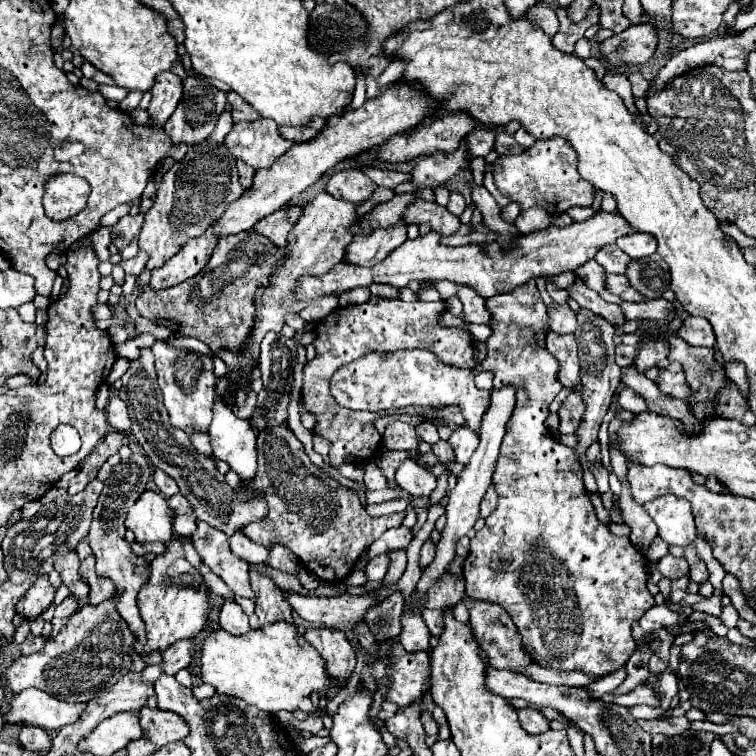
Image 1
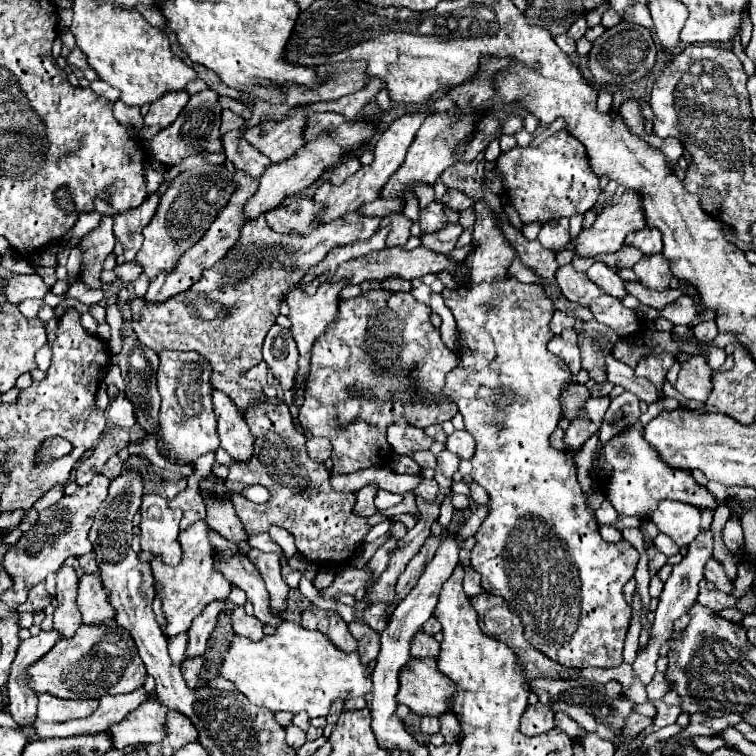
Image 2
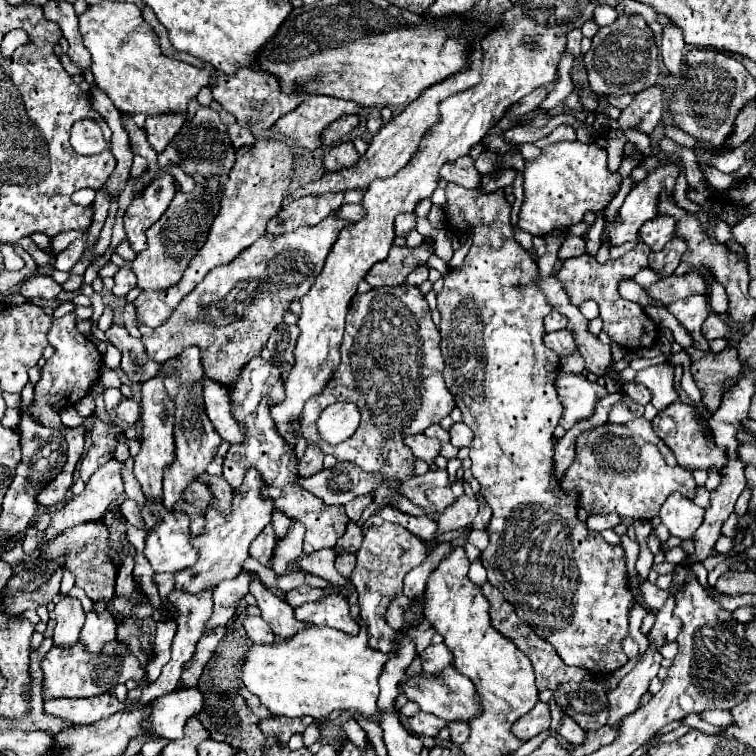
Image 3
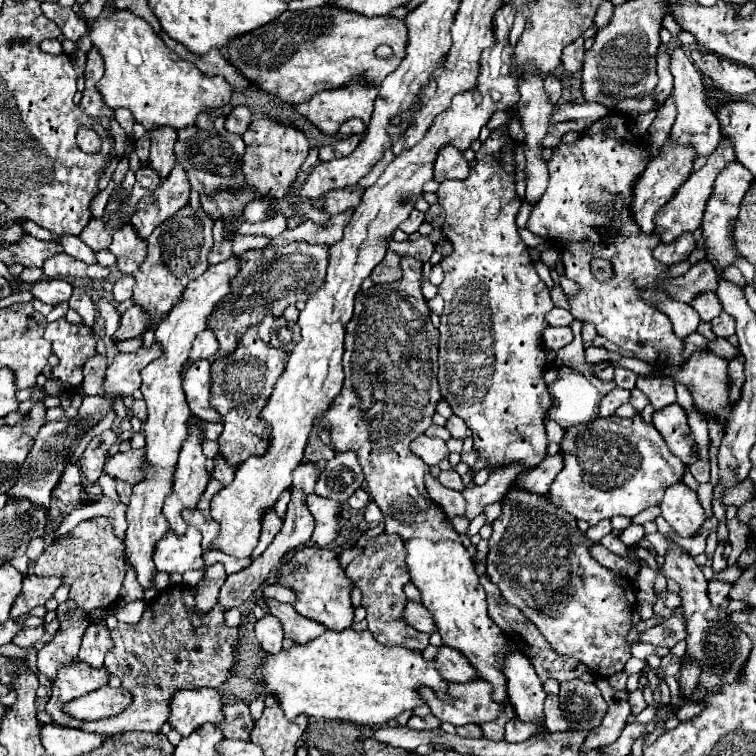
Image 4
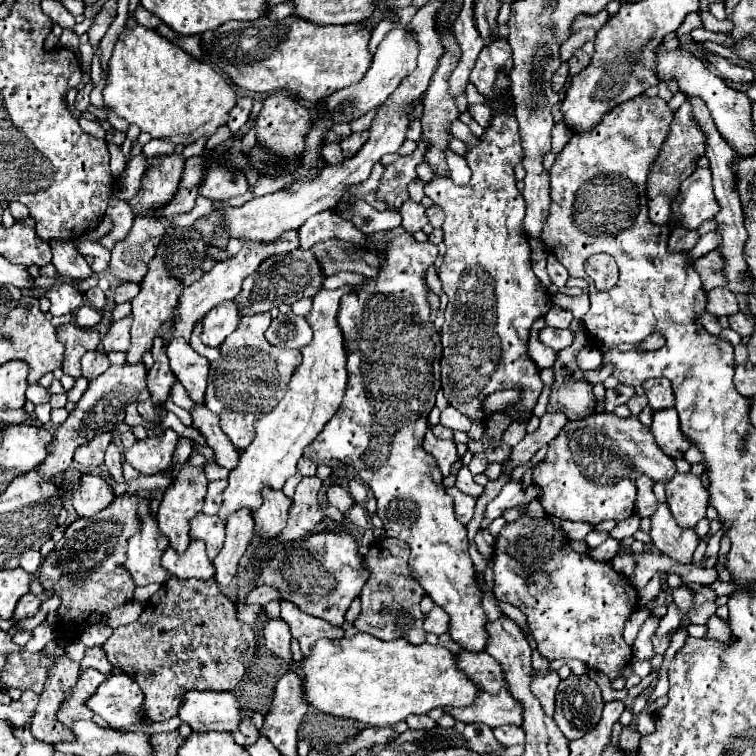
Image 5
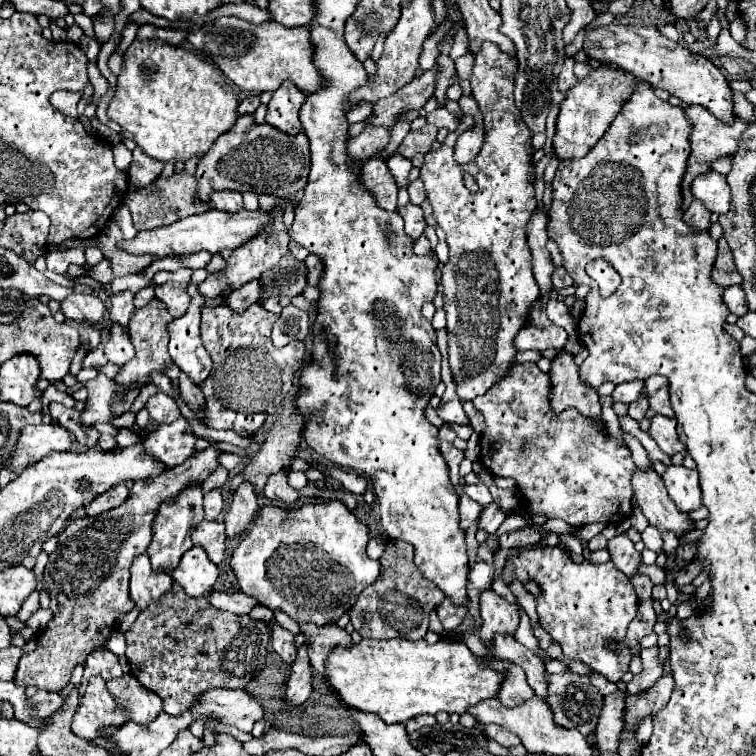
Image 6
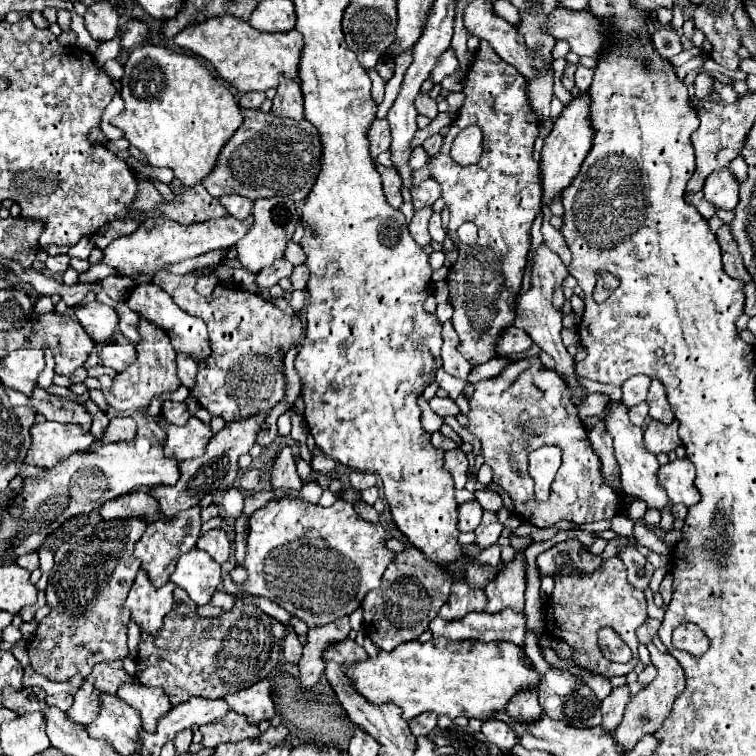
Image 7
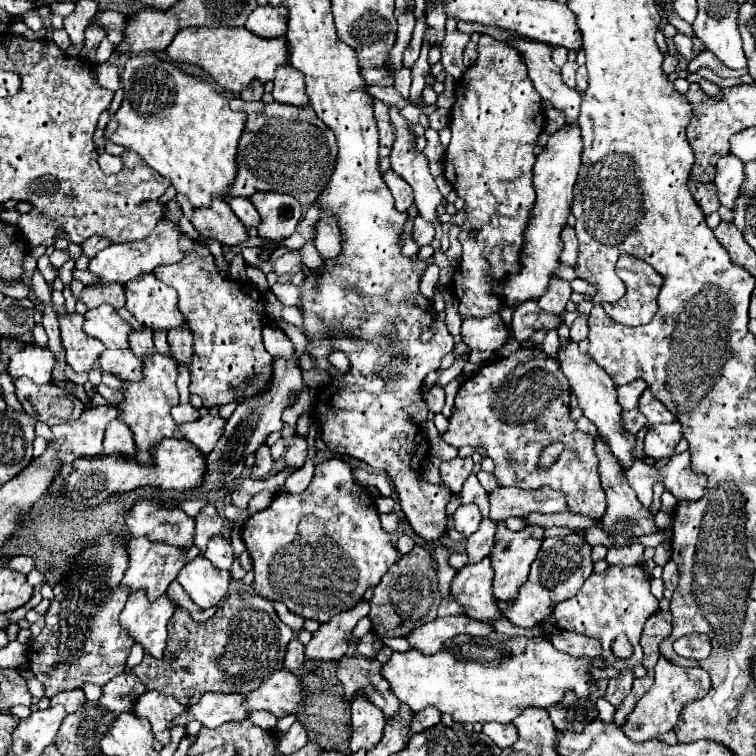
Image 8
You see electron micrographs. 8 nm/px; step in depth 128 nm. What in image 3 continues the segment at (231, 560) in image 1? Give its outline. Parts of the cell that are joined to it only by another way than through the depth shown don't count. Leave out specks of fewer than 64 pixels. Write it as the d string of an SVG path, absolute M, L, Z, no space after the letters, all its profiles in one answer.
M250 572L252 582L250 582L250 594L256 598L256 604L260 608L260 616L268 622L268 626L272 628L274 634L282 636L282 638L290 638L294 632L308 628L310 624L302 624L294 618L294 610L288 602L280 600L278 596L274 596L260 580L256 572Z

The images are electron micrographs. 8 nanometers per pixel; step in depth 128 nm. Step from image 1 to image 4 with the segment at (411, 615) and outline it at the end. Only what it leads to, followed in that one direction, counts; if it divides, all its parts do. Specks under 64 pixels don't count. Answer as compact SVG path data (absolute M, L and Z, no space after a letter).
M440 646L438 654L434 656L434 666L440 672L440 676L450 682L462 682L462 680L472 680L474 676L474 668L470 668L470 662L454 648L448 646Z

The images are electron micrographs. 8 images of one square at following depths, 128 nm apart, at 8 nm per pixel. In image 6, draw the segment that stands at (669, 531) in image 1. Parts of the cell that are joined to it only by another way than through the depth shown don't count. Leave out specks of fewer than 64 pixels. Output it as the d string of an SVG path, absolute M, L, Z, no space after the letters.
M668 466L664 472L664 486L680 512L688 514L702 506L696 470L688 470L684 466Z

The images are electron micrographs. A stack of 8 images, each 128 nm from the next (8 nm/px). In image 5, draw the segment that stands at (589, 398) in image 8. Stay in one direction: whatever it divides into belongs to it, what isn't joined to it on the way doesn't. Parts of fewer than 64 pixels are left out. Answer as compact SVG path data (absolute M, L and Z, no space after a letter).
M658 502L658 510L652 516L650 536L652 536L654 546L658 550L662 550L662 554L670 556L672 560L676 560L680 564L692 562L692 554L700 542L694 530L682 532L682 528L678 528L678 524L674 524L674 518L672 518L666 502Z

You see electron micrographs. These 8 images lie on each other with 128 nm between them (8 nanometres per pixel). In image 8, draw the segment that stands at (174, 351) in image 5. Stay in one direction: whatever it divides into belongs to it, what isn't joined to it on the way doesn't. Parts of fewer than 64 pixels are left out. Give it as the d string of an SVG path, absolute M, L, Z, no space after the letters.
M154 274L138 276L126 286L126 310L152 330L172 330L188 326L186 316L178 310L174 288L162 284Z

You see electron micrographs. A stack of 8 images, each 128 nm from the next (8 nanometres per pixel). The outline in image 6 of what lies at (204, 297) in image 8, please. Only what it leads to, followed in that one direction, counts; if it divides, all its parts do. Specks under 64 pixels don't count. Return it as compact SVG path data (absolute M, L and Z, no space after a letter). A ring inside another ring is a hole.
M166 282L162 286L156 286L156 298L168 306L168 312L174 318L182 316L190 302L190 296L186 294L186 286L182 286L182 282ZM258 302L248 306L242 316L234 316L224 304L202 308L202 342L212 358L212 372L202 382L206 394L204 424L218 430L234 430L240 436L256 434L270 414L276 414L284 398L292 390L296 372L308 360L302 342L290 342L284 348L274 348L270 330L276 314L264 310Z

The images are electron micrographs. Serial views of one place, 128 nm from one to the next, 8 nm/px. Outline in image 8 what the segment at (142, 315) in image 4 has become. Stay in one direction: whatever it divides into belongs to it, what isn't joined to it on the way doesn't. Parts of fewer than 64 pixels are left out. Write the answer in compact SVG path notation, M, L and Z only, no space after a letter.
M130 348L104 350L100 354L100 368L120 380L138 380L138 376L142 376L142 360L134 356Z

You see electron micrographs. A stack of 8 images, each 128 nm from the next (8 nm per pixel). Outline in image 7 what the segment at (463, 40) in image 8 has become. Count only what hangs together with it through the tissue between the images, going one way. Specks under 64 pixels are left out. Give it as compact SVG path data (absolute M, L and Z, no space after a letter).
M448 48L448 50L440 56L438 64L434 66L434 70L432 70L432 74L430 74L430 80L432 80L432 84L440 84L448 74L458 72L458 70L460 70L460 64L458 64L458 60L456 60L456 56L454 56L454 50Z

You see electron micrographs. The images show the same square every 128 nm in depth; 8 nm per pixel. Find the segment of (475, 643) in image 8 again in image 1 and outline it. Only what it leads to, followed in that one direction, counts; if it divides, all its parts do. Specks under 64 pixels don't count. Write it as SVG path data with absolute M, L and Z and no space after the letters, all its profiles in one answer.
M274 622L240 636L216 628L202 644L200 678L204 684L214 686L218 694L240 698L270 714L278 710L292 712L296 708L312 714L312 694L320 692L332 698L338 694L338 686L328 680L322 656L304 640L304 636L296 634L296 626L286 622Z

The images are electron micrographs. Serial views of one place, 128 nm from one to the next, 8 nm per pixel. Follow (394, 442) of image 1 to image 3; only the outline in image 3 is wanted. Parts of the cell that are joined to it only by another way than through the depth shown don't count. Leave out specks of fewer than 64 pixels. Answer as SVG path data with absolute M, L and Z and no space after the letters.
M416 434L416 436L406 436L404 438L404 444L412 450L412 454L416 458L422 458L424 462L432 464L434 458L438 456L440 452L440 440L434 440L434 438L428 438L424 434Z

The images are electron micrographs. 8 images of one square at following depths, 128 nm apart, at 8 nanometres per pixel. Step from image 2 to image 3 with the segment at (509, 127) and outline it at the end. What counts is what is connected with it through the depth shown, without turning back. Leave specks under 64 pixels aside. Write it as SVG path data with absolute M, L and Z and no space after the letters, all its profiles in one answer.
M564 52L562 58L560 58L560 64L558 64L558 80L554 84L554 88L548 92L548 96L544 98L544 101L534 110L534 112L556 112L562 102L574 92L574 84L572 84L572 78L570 78L570 68L572 68L572 62L574 62L574 56Z

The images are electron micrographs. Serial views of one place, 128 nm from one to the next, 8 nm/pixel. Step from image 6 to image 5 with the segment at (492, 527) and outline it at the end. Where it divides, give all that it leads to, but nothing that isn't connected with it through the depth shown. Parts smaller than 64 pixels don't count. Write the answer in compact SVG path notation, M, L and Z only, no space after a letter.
M510 480L510 482L500 490L500 494L498 494L492 502L488 502L486 512L484 512L484 518L482 518L482 530L484 530L494 518L502 516L504 510L514 508L514 506L526 506L528 502L536 500L540 494L542 494L542 490L540 490L536 484L530 484L528 488L524 488L520 482Z

